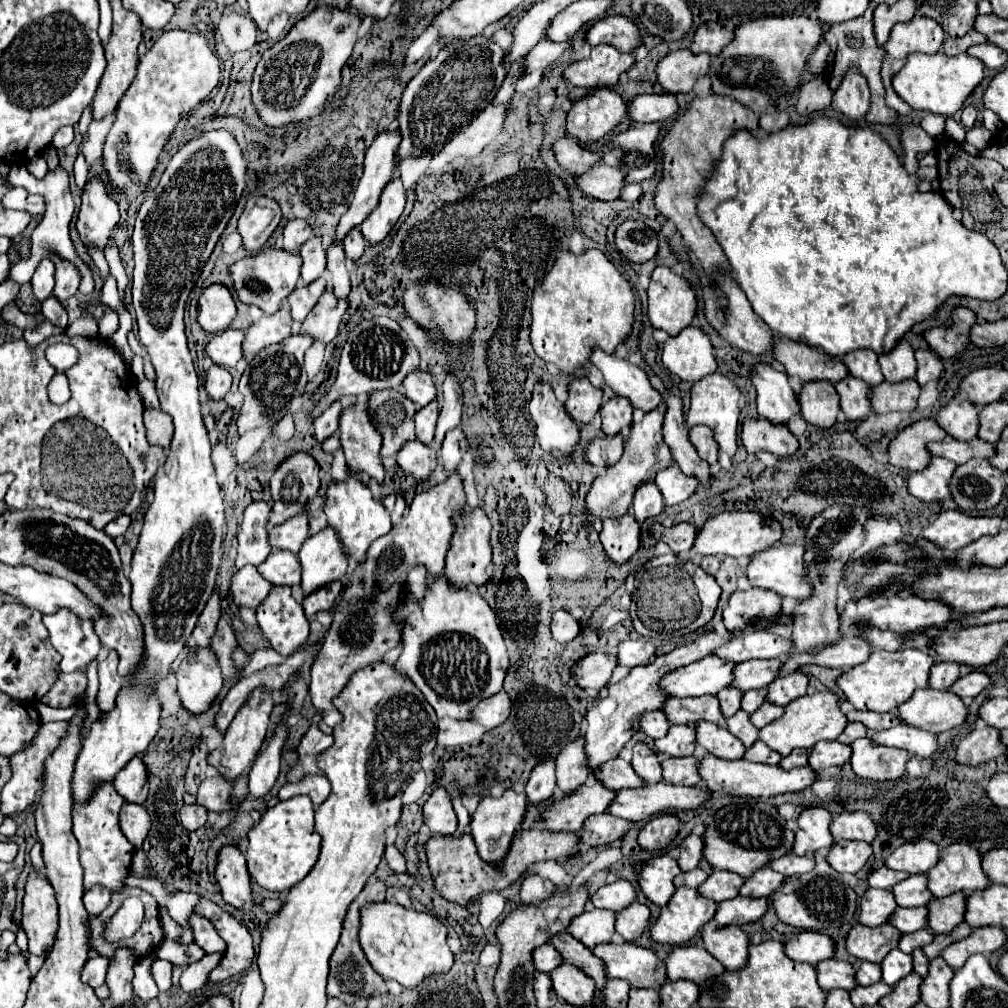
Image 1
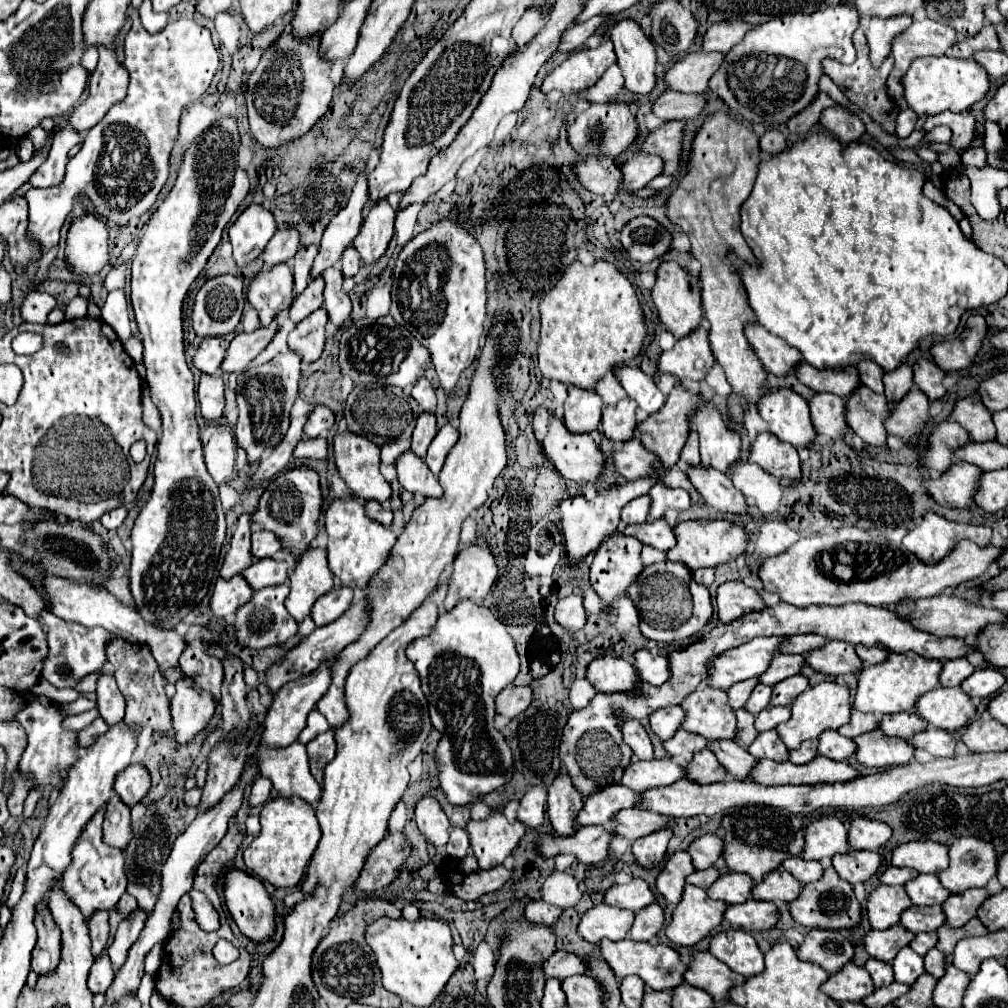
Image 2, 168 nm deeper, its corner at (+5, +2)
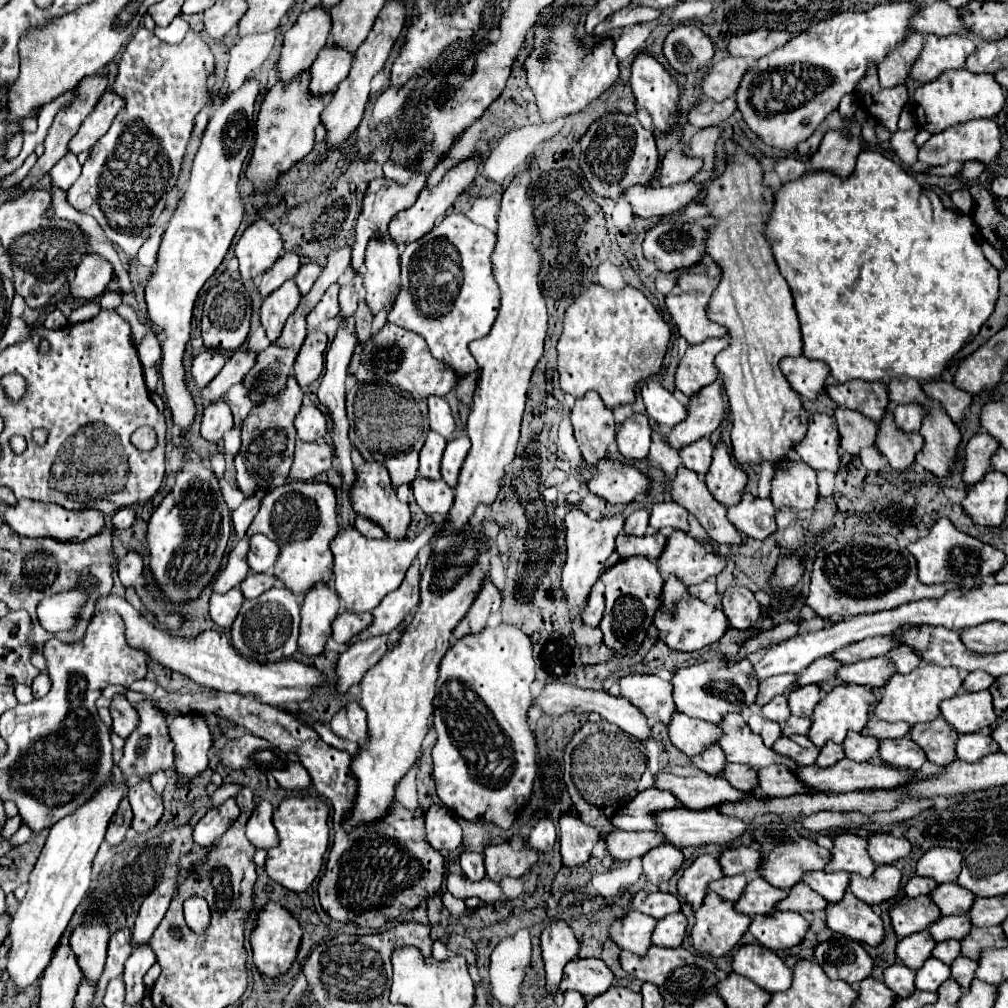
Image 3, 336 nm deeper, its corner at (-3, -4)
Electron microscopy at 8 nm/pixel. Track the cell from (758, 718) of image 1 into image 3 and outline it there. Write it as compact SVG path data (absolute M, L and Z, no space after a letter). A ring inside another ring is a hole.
M790 716L788 722L786 722L786 726L784 726L784 730L782 730L782 734L784 734L784 736L790 736L790 734L808 734L810 724L812 724L812 722L810 722L808 718Z

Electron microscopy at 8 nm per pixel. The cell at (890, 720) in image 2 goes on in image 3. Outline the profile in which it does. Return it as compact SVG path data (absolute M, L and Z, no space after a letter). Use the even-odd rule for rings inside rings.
M938 716L932 722L916 724L910 730L910 738L918 746L922 746L928 760L938 766L944 766L944 764L950 764L956 760L954 744L956 744L958 736L960 734L942 716Z

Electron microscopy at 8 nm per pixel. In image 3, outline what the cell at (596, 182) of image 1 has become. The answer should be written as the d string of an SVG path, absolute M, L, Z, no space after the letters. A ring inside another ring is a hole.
M672 148L662 162L660 170L660 186L672 186L678 182L692 180L702 170L702 160L686 156L680 148Z

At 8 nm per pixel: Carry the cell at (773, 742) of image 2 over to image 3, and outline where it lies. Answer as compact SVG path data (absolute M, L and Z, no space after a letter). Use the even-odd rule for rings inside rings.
M782 736L776 740L776 744L772 746L778 754L784 754L784 756L790 756L796 764L800 766L810 766L814 764L814 760L818 758L818 752L820 748L814 746L810 742L808 736Z

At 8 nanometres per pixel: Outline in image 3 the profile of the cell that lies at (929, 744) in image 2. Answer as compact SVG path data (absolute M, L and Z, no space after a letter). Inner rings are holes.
M962 734L956 742L958 758L964 762L976 762L982 756L998 752L998 744L990 734Z

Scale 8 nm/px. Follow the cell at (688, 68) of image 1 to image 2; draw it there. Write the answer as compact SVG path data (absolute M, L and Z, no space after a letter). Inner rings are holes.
M690 52L672 64L672 68L664 74L664 80L670 90L702 94L720 62L722 52Z

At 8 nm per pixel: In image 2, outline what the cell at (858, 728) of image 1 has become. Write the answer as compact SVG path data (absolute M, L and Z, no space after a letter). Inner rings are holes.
M852 712L852 720L838 728L838 732L846 738L854 738L858 734L864 734L864 732L870 732L878 726L878 718L874 714L866 714L866 712Z

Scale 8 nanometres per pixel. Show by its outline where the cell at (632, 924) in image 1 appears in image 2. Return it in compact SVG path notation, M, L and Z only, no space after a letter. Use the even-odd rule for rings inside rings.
M650 904L634 914L634 926L630 928L630 940L652 940L664 924L664 912L658 904Z

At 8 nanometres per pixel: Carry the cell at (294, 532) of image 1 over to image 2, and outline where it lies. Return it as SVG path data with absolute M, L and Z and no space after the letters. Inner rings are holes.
M270 530L252 534L252 556L256 560L276 556L280 550L282 550L282 546L278 546L278 538L274 538L274 534L270 534Z

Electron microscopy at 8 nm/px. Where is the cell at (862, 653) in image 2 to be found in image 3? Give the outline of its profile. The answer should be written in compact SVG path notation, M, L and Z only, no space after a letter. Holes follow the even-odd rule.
M902 644L902 648L892 650L888 656L896 664L900 674L908 674L908 672L912 672L914 668L918 668L922 664L922 658L910 646L904 646L904 644Z

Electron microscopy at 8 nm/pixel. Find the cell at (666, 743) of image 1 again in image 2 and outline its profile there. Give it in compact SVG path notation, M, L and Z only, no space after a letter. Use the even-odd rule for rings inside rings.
M678 730L678 734L674 734L674 738L664 742L664 750L672 756L672 758L682 758L682 762L690 762L694 752L706 748L706 738L702 738L700 734L690 734L686 730Z

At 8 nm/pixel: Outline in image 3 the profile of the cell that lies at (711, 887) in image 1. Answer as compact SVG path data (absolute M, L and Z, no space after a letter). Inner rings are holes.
M758 876L748 882L744 896L736 902L736 908L738 908L738 912L748 914L748 916L770 914L770 912L774 912L774 906L780 900L784 900L786 896L788 896L786 890L774 888L762 876Z

